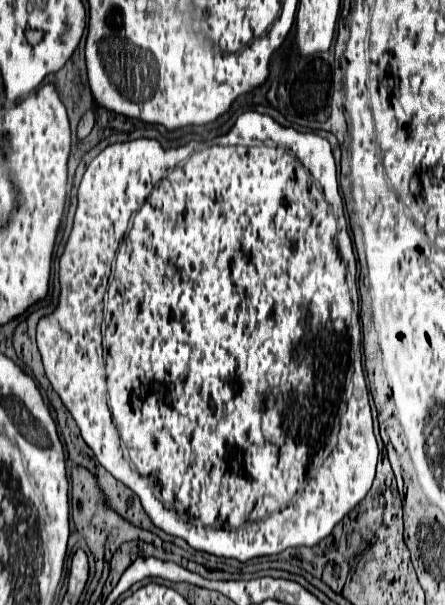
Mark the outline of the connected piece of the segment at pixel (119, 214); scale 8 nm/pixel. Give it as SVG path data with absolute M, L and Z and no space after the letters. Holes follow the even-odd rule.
M249 110L238 117L227 134L207 141L190 141L170 149L162 148L158 140L148 138L112 144L90 162L78 186L74 226L60 256L58 304L54 312L42 316L36 326L36 342L46 366L46 376L76 420L84 442L94 450L96 460L116 480L138 494L154 526L162 528L166 534L184 538L194 550L246 562L256 556L280 554L286 548L316 546L358 502L364 500L374 482L380 450L374 438L368 388L360 360L352 360L351 368L338 368L338 372L334 366L336 354L340 346L344 348L344 338L348 338L348 334L352 350L357 350L360 345L357 259L337 174L332 147L326 138L314 131L300 132L292 127L286 128L266 114ZM134 212L136 216L132 232L128 234L128 248L118 248ZM122 446L128 446L130 460L124 458Z

